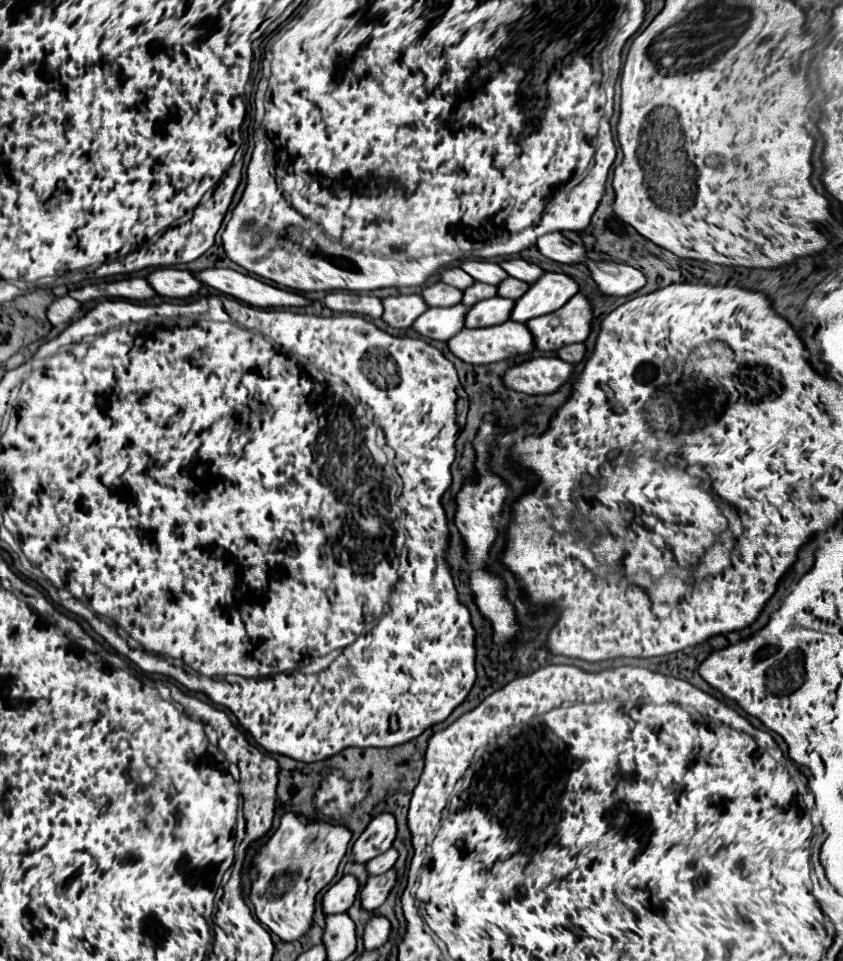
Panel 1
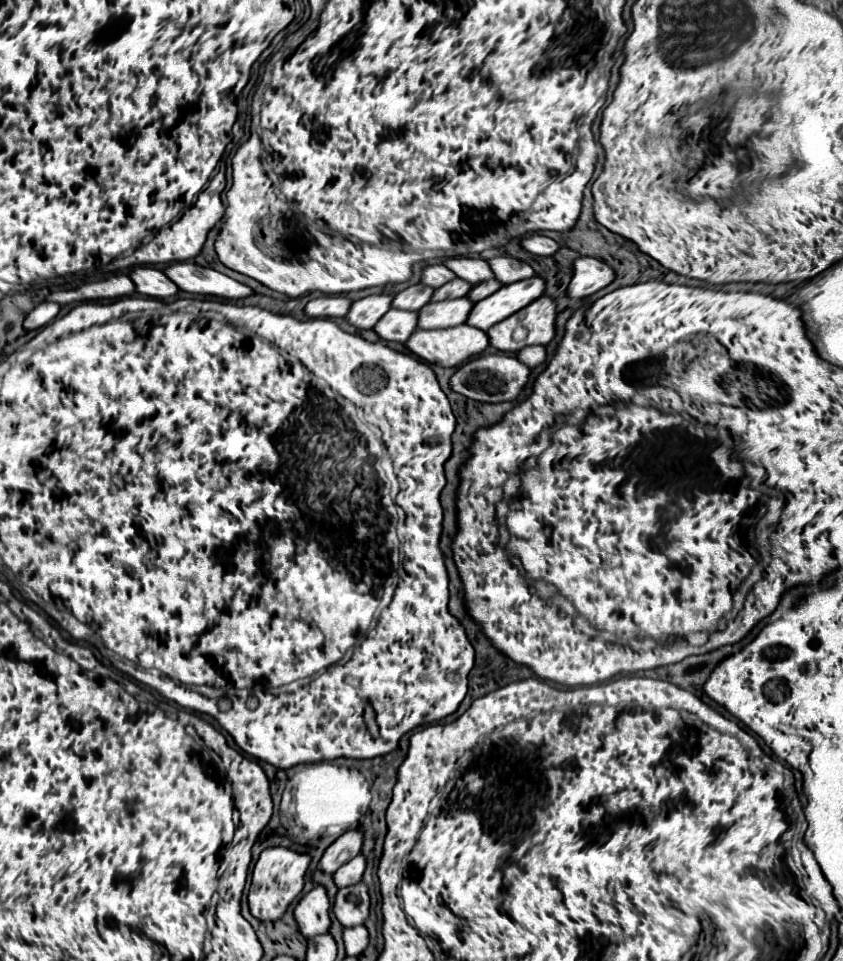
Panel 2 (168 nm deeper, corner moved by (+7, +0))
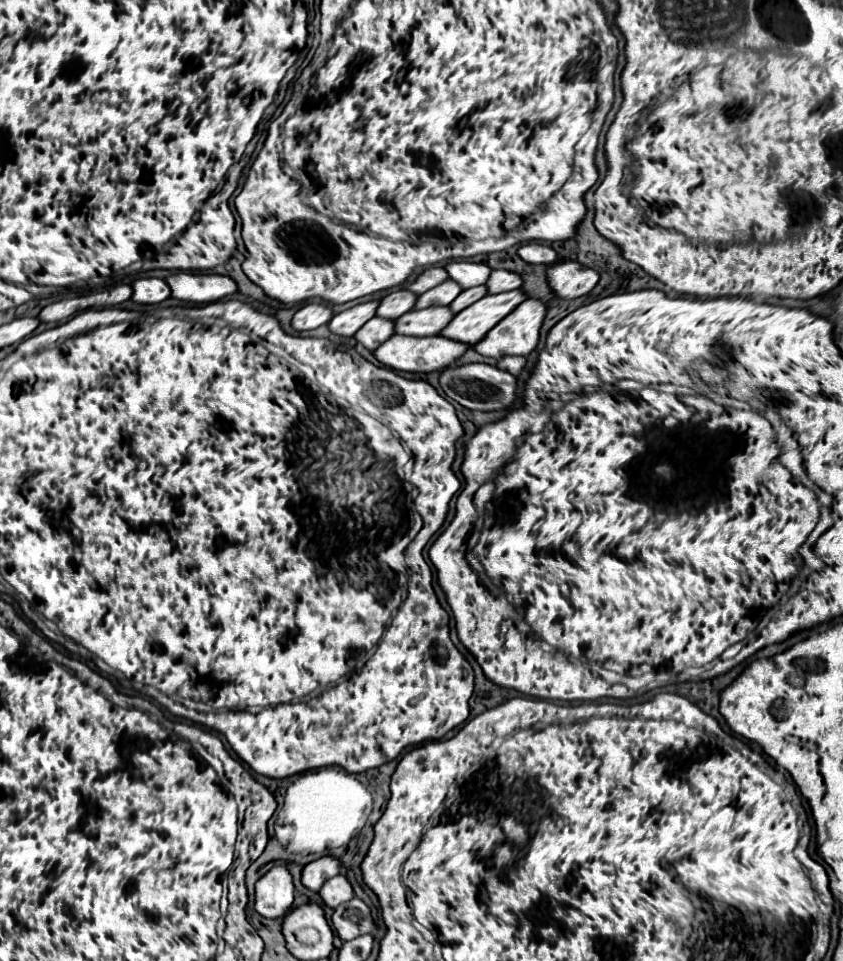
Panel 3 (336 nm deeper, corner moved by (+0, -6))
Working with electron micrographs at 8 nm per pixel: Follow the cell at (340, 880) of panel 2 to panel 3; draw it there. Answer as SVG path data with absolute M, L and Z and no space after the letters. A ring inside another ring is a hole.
M339 874L339 876L329 878L325 886L319 890L319 894L329 908L337 908L339 904L353 898L353 886L345 874Z

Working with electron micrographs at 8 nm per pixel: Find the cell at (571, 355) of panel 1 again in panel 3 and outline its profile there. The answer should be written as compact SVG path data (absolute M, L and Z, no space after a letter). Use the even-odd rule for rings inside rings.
M509 356L509 358L501 358L497 362L497 366L501 366L503 370L509 370L513 376L519 376L521 370L525 368L525 364L527 364L525 356Z

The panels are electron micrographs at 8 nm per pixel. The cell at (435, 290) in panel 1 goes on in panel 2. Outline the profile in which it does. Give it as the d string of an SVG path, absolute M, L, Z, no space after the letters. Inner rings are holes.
M416 284L416 286L408 286L404 288L402 292L398 292L394 298L392 298L392 308L398 308L398 310L418 310L422 308L424 304L430 302L430 296L432 296L432 288L424 286L424 284Z

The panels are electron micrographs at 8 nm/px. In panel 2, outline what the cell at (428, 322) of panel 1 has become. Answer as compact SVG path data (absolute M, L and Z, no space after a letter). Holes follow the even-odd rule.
M390 310L390 312L386 312L386 316L382 316L382 320L378 320L378 324L374 324L372 330L382 340L406 342L410 338L410 334L416 330L416 322L418 322L416 312Z

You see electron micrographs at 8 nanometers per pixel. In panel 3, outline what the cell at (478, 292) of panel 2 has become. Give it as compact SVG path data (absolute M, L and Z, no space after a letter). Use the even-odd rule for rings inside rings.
M475 286L475 288L469 288L469 290L463 290L453 302L451 302L451 310L457 314L457 312L461 312L461 310L465 310L467 306L471 306L471 304L475 304L477 300L481 300L483 296L487 294L487 286Z

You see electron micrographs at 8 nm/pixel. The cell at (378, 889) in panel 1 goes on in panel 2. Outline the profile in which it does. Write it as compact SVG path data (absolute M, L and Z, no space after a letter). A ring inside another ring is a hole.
M358 882L354 886L338 890L332 912L344 928L352 928L352 926L366 922L368 908L370 908L368 888L366 888L366 884Z

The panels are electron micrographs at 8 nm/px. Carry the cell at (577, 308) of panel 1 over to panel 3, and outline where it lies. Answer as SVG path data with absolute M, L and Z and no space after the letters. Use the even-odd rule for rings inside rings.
M527 298L509 314L509 318L501 320L489 334L477 342L473 348L489 358L503 358L509 354L529 356L539 344L539 330L545 318L545 304L535 298Z

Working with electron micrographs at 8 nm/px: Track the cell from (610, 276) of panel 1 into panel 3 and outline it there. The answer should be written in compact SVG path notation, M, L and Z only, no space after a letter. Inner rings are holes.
M561 262L547 270L551 290L563 298L573 300L589 294L599 284L599 272L579 262Z

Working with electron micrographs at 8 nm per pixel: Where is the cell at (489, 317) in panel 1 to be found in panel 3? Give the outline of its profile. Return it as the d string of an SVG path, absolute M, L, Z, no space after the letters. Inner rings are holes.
M431 306L425 310L411 310L395 320L395 334L405 336L437 336L451 320L453 312L447 306Z

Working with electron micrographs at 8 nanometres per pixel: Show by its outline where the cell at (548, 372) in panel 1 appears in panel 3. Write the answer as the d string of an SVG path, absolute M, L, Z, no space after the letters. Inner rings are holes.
M481 362L481 364L465 364L461 368L447 368L441 374L439 382L443 392L451 400L465 406L467 410L481 410L481 412L505 410L505 408L511 408L515 402L515 386L517 386L515 376L491 364Z

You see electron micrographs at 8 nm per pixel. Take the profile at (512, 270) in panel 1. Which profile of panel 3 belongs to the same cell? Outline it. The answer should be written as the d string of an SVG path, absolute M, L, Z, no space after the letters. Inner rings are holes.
M493 270L491 278L487 282L489 294L499 294L499 292L509 292L509 290L517 290L523 286L523 278L517 272L511 270Z

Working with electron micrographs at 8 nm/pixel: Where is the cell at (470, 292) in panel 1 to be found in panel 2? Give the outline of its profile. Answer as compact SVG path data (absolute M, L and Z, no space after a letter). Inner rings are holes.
M452 280L450 284L442 286L440 290L434 290L434 300L446 300L446 298L462 298L468 294L468 288L472 288L472 284L468 284L466 280Z

